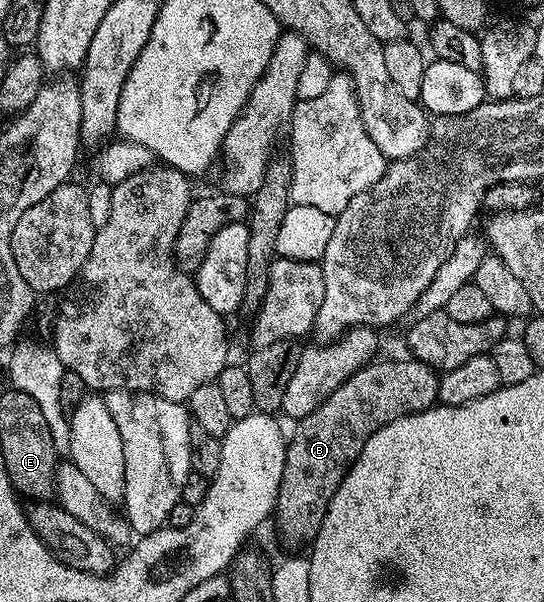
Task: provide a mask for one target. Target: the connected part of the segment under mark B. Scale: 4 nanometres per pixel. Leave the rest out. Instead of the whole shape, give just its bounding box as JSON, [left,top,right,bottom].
[273,360,439,546]

